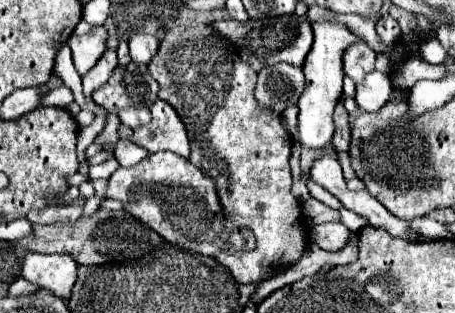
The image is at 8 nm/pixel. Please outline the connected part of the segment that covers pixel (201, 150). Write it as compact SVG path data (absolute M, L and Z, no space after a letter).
M194 21L188 27L170 29L162 39L154 61L148 63L148 69L160 85L158 97L170 103L186 125L192 147L190 163L202 169L216 183L218 199L224 211L226 231L242 227L254 231L254 251L222 249L214 259L220 265L228 267L238 283L260 283L274 277L282 269L296 265L310 243L310 225L302 213L302 203L292 195L292 175L288 163L292 135L282 127L278 113L272 113L272 109L262 109L252 97L256 85L256 71L250 69L250 65L246 65L244 61L240 61L230 41L226 41L220 33L214 33L212 23L204 21Z

